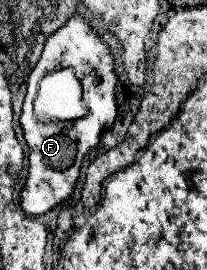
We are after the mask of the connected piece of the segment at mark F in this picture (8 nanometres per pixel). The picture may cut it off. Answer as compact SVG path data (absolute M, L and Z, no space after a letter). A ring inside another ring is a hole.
M72 16L58 32L48 36L42 56L34 70L28 76L28 92L24 98L24 110L20 116L20 124L24 130L24 138L30 148L30 168L26 184L20 192L20 206L30 216L40 216L52 210L56 204L64 202L78 180L82 158L90 148L94 148L102 134L114 124L116 118L116 70L114 70L114 56L110 52L110 46L92 30L92 26L82 16ZM72 66L76 70L78 80L84 88L84 102L88 106L88 116L72 120L72 122L60 122L60 120L38 120L34 114L34 96L38 82L54 72Z

